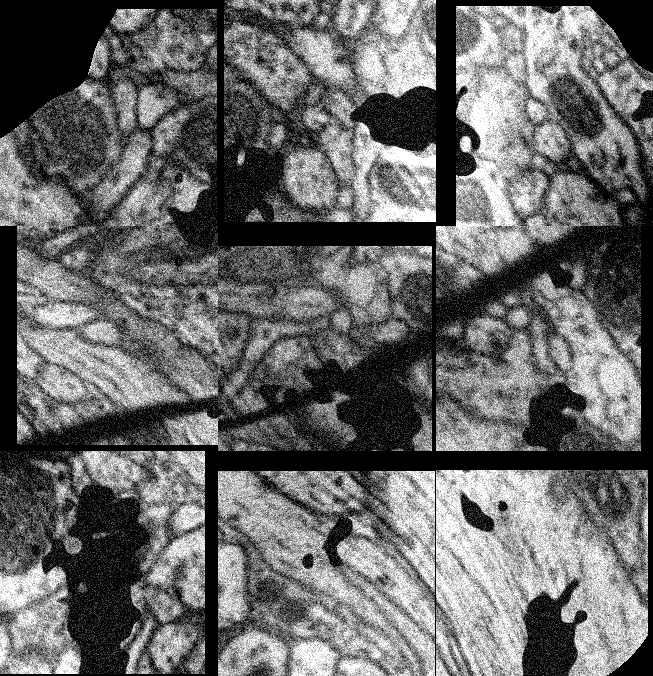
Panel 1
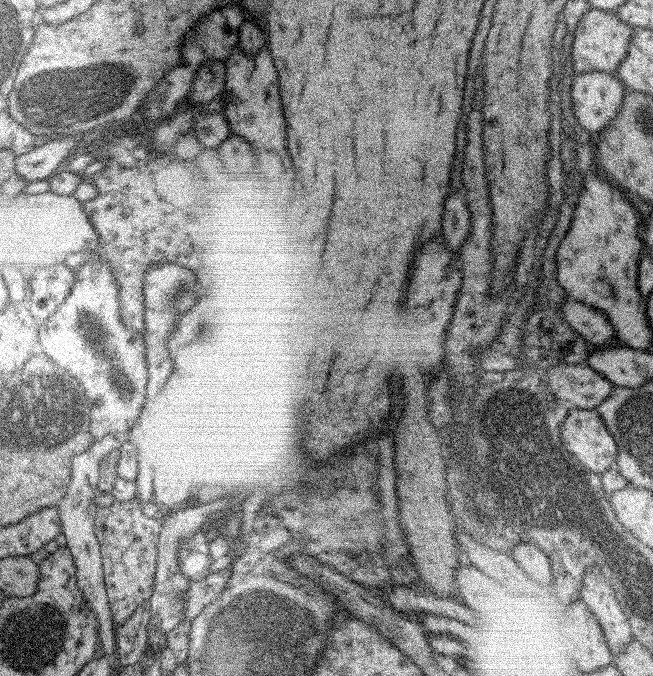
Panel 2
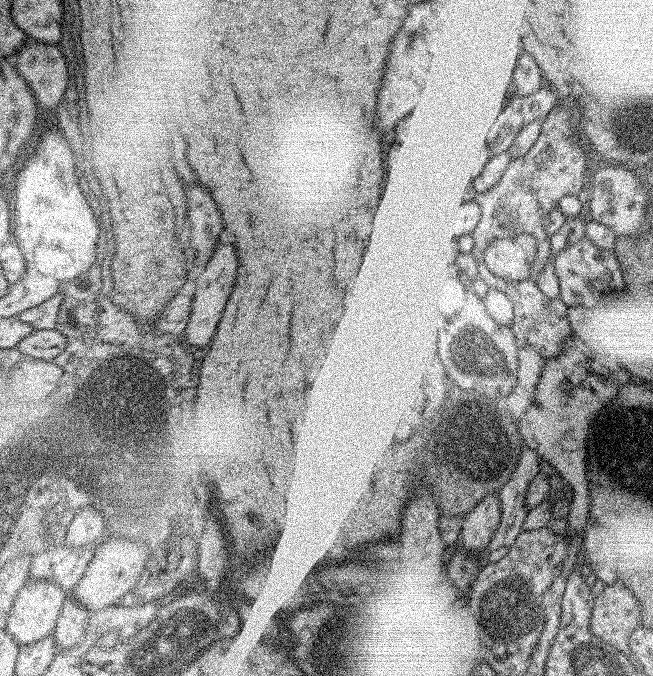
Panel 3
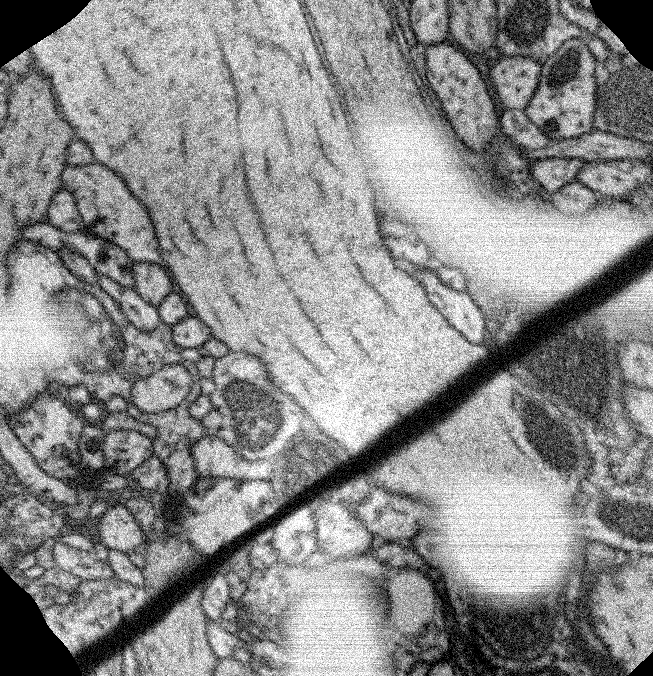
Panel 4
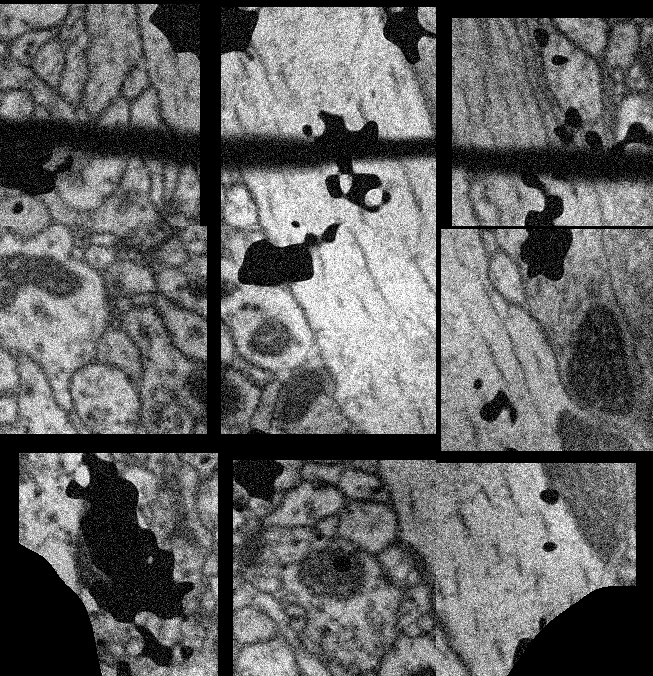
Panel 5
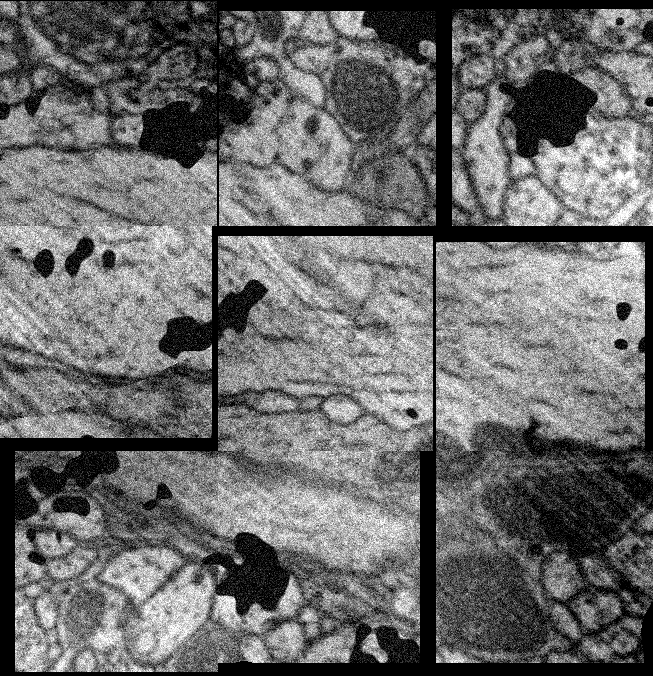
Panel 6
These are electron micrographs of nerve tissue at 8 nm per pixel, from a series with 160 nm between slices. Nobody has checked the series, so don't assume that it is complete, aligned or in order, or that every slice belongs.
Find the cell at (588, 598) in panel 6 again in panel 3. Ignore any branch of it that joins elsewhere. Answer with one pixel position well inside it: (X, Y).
(36, 611)

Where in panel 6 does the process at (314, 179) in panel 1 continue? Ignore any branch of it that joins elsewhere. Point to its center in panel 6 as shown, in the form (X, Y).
(530, 206)

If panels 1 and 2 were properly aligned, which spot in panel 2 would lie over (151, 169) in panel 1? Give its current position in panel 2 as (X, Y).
(226, 566)

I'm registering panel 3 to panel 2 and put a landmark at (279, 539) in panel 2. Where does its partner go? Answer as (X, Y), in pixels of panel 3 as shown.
(363, 561)

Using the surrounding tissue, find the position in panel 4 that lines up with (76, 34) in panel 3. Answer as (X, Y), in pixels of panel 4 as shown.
(381, 6)

